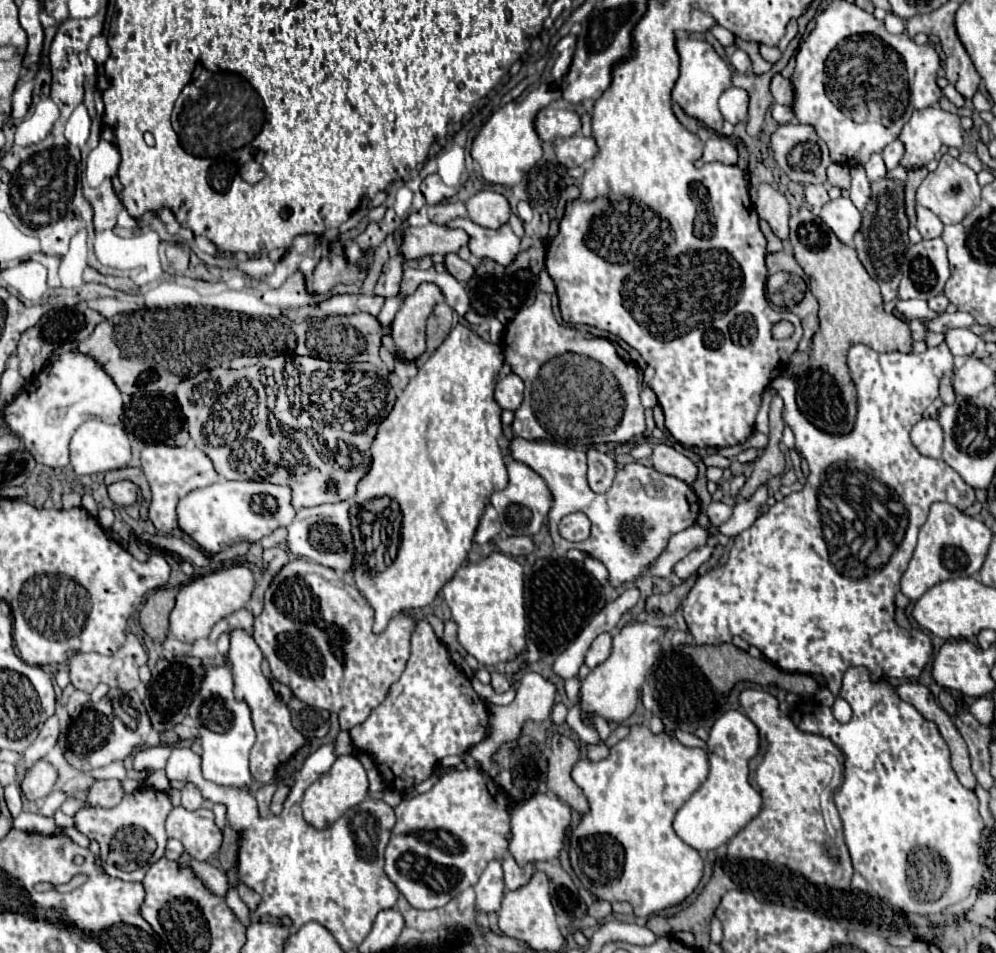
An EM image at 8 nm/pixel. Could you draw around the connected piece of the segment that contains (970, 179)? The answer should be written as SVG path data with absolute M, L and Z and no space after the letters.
M944 154L940 158L938 168L934 172L930 172L924 178L924 182L920 184L920 188L916 192L916 202L920 206L926 206L928 210L932 210L944 224L956 224L970 210L974 210L974 206L978 206L978 202L980 202L980 186L976 182L976 172L970 170L966 164L958 162L956 158Z

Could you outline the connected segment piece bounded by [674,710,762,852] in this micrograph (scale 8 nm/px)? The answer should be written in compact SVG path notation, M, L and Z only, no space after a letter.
M728 710L714 722L706 740L706 754L710 762L708 778L686 800L674 818L674 832L682 842L698 852L716 850L758 814L762 800L748 784L748 760L758 752L758 744L758 728L740 710Z

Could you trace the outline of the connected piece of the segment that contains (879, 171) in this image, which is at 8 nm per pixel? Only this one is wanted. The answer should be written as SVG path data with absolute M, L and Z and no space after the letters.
M872 154L870 160L864 164L864 168L866 168L866 174L870 180L882 180L886 174L886 166L884 166L884 160L880 154Z

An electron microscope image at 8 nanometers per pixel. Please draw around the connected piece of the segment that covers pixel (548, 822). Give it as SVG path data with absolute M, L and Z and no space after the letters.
M534 794L534 798L520 802L512 808L510 812L510 842L508 850L518 862L518 866L524 866L526 862L536 862L536 860L556 860L558 852L562 848L564 832L570 824L570 808L552 794Z

